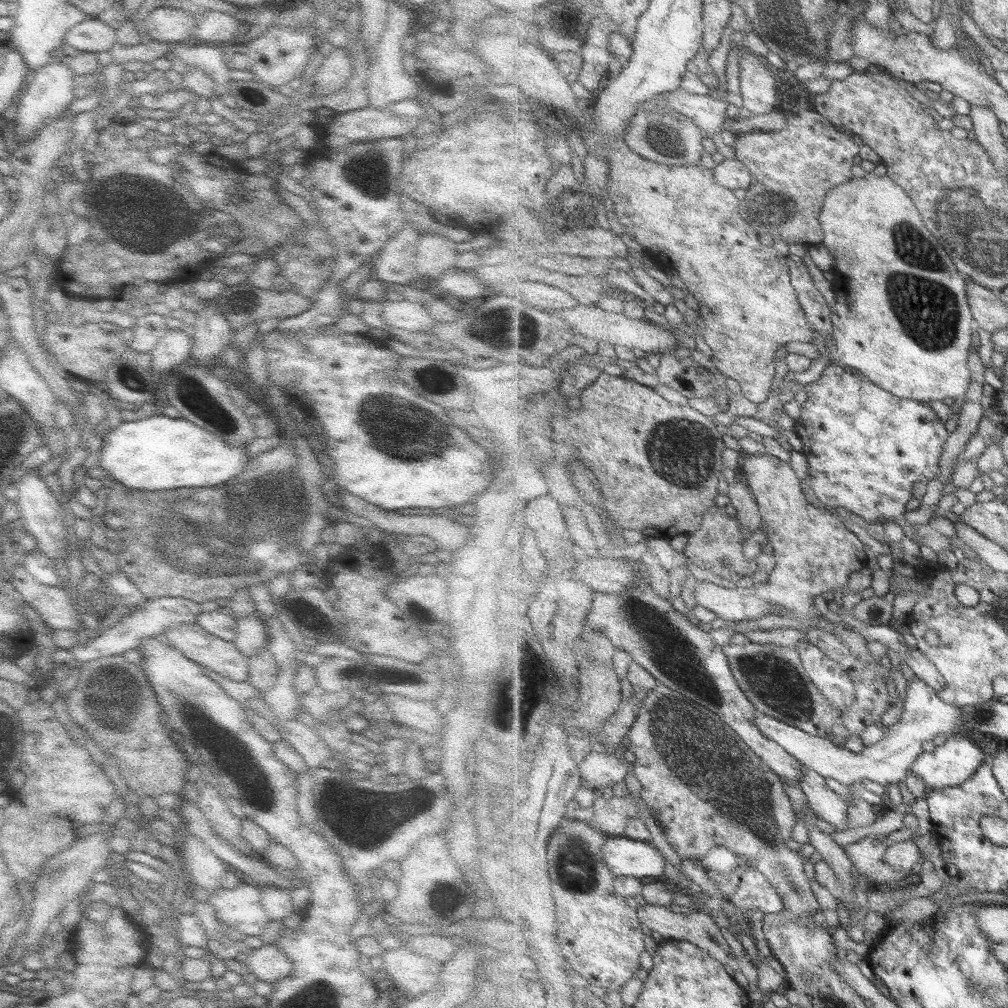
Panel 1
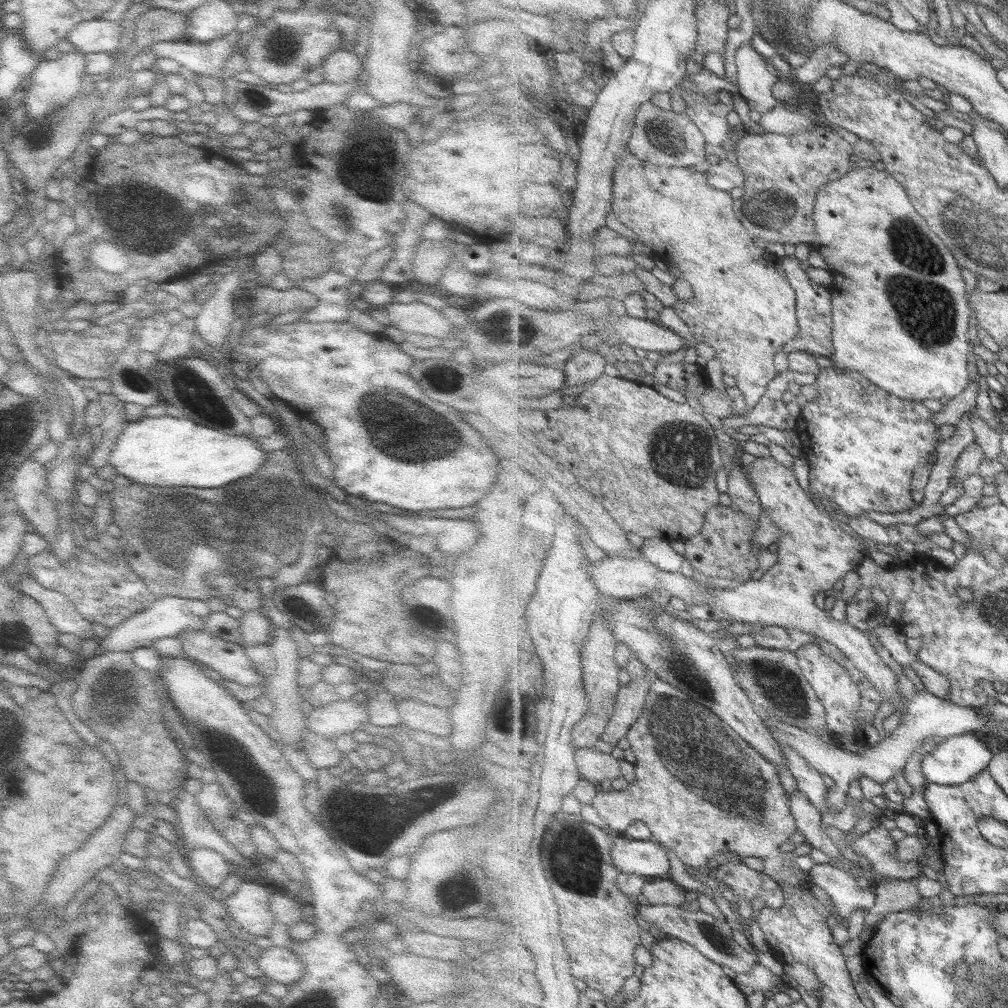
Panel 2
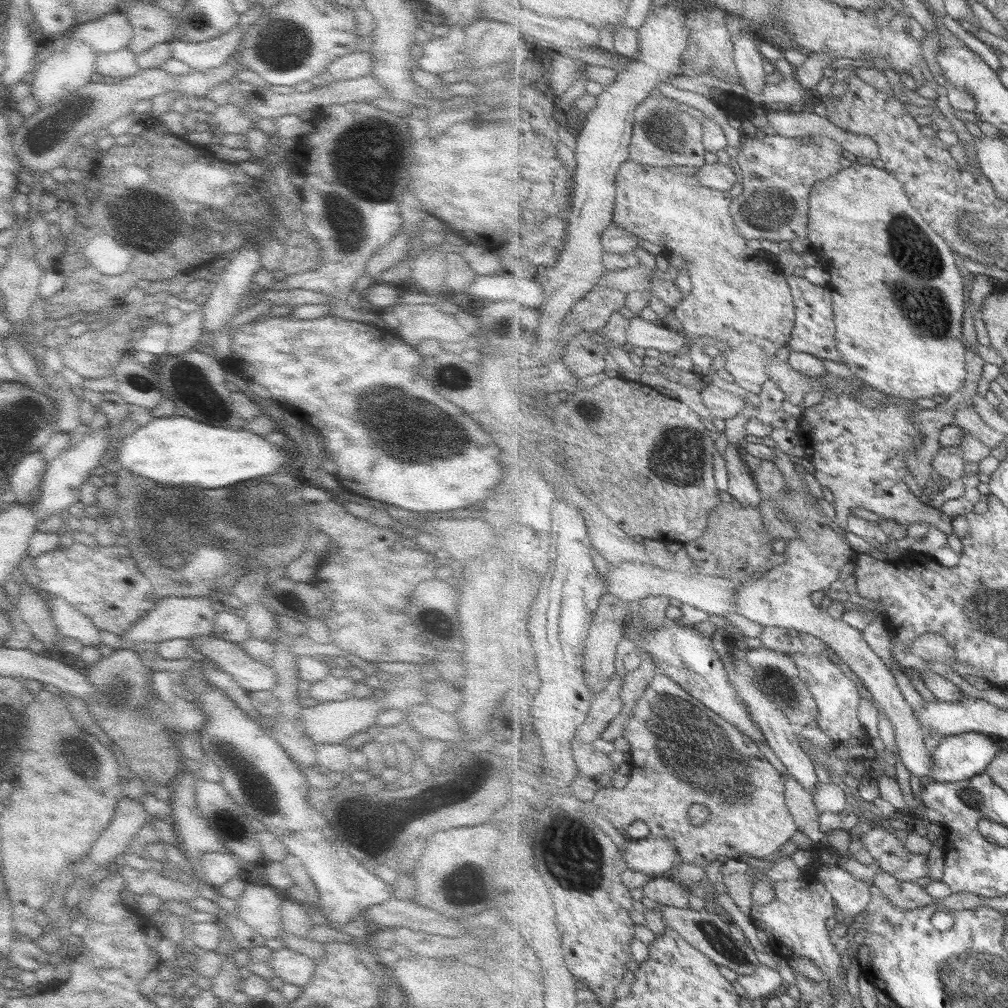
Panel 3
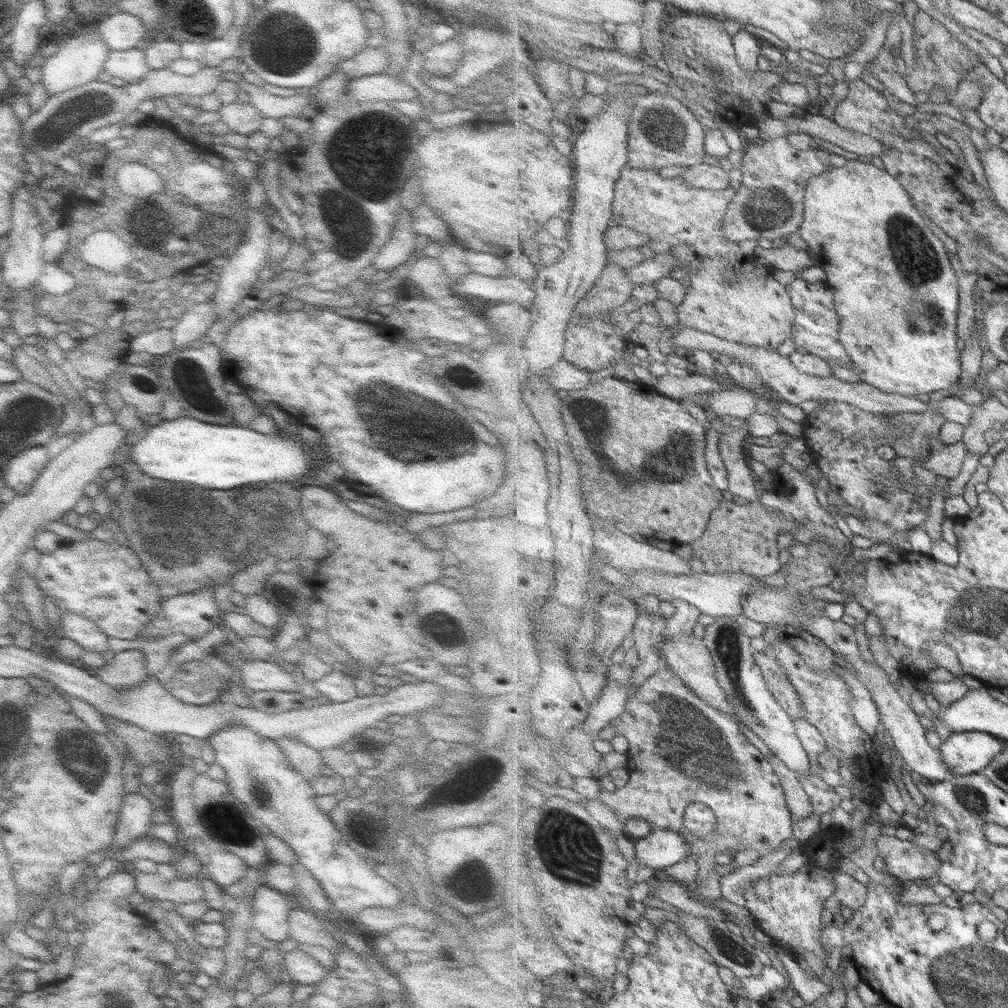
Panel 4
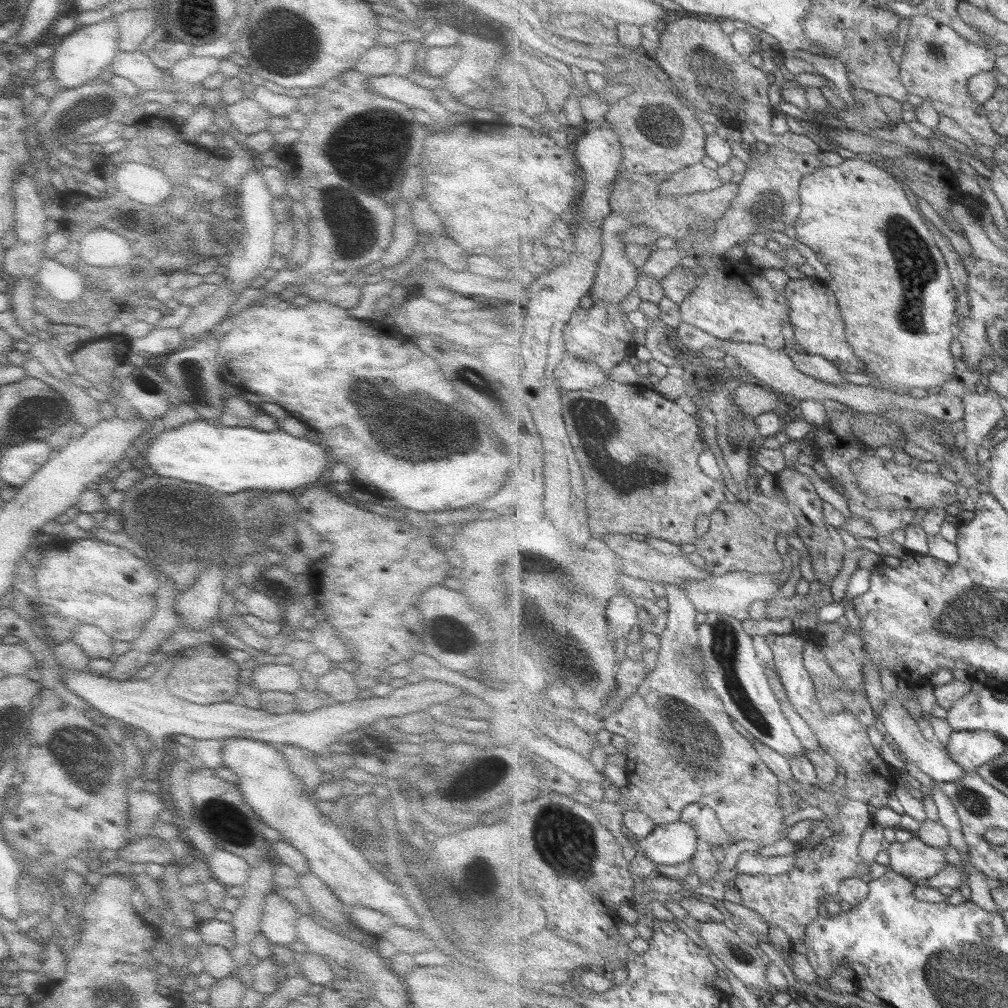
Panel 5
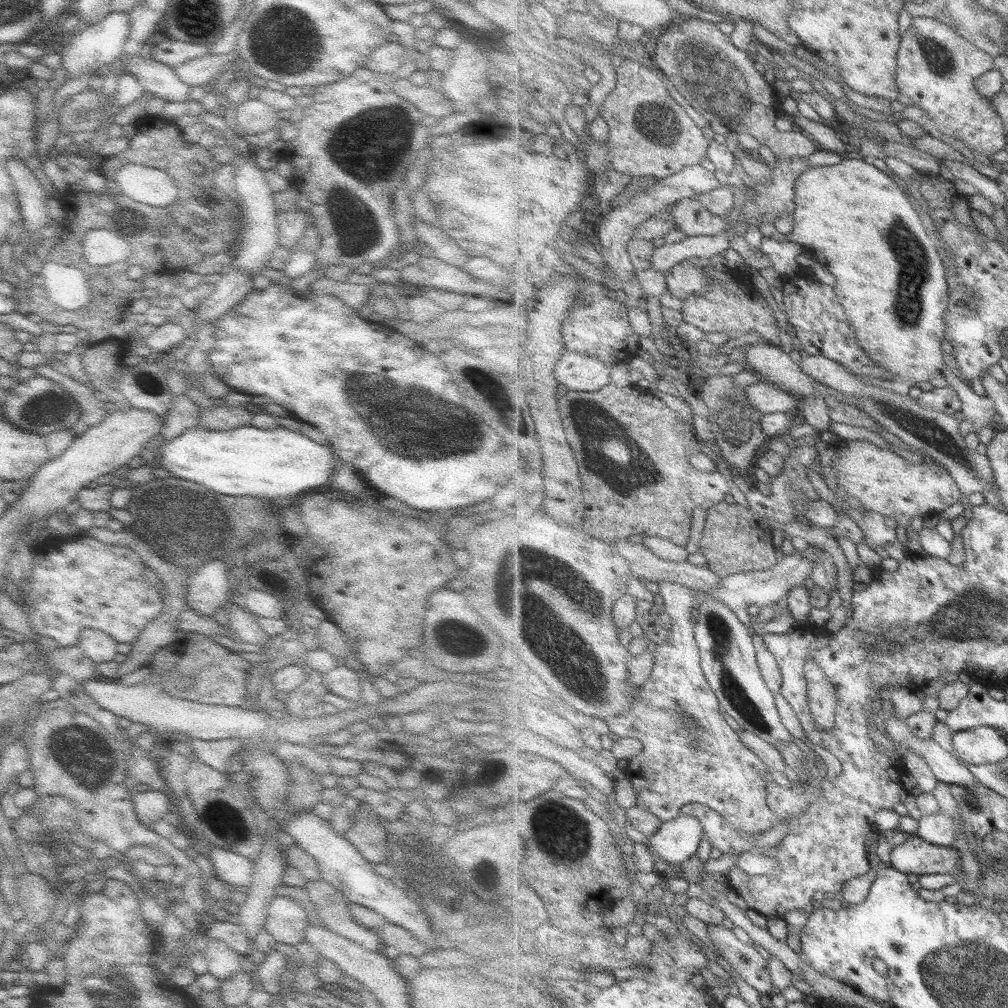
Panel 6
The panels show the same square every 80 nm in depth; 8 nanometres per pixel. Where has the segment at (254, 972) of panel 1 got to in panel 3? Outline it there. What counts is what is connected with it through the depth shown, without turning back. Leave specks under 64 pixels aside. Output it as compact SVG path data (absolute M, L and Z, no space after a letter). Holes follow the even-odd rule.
M286 947L273 951L267 966L271 968L274 976L281 978L284 983L300 988L313 976L314 971L311 958Z

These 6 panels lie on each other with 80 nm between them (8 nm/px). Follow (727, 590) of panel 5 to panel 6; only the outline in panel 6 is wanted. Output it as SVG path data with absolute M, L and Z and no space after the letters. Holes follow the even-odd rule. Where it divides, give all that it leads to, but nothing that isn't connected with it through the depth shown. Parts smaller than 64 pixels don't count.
M809 546L804 551L795 549L793 552L780 553L778 564L774 568L732 574L722 579L720 585L713 589L710 594L696 591L697 605L699 605L699 602L702 602L699 593L710 595L710 598L714 598L714 600L718 600L721 604L728 606L741 619L741 622L751 627L753 622L748 608L753 605L763 608L771 606L779 602L779 600L784 600L792 588L803 585L807 578L811 578L814 564L821 555L822 552L816 550L813 546Z

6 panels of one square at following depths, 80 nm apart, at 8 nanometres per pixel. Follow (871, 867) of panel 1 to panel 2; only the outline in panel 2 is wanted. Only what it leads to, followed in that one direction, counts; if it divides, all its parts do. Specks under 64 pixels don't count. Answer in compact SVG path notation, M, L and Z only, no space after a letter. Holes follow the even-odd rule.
M871 825L850 844L858 857L863 857L869 862L875 875L897 881L910 881L912 878L919 878L923 861L899 863L895 859L897 843L891 838L889 830L880 825Z

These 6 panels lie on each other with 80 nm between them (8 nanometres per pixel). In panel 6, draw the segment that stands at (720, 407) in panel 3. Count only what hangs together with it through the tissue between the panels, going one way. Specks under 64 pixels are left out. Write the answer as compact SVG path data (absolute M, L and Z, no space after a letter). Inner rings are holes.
M760 381L757 384L748 385L745 388L749 403L761 413L761 415L773 414L777 412L795 413L798 411L800 400L795 399L793 395L771 385L766 381Z

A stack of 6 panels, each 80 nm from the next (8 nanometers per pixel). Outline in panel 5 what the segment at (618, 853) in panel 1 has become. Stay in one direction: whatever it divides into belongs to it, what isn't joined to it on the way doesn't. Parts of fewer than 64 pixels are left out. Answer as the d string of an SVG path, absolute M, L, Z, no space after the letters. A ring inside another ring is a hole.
M673 822L665 826L656 826L655 830L638 841L640 851L655 865L675 866L692 861L698 847L698 836L691 822Z

